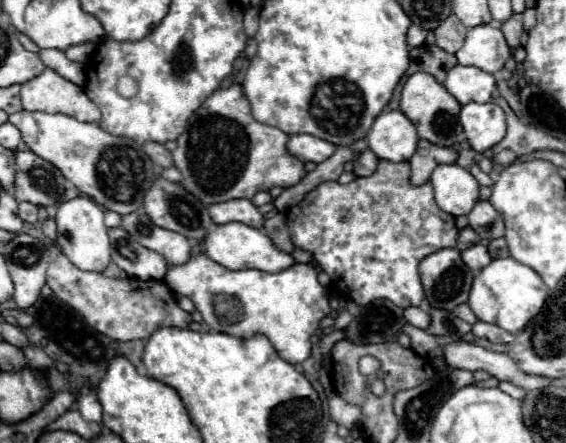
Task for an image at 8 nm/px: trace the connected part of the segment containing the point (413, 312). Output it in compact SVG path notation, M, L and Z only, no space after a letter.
M409 307L409 309L405 309L405 317L413 327L429 327L431 325L431 315L427 313L425 307Z

